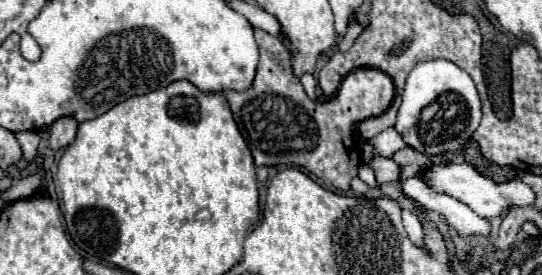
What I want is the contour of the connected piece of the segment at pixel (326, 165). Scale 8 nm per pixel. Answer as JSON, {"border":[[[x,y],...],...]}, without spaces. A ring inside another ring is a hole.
{"border":[[[256,29],[254,37],[260,47],[254,85],[242,93],[224,91],[238,125],[244,123],[254,163],[266,167],[298,165],[322,179],[326,187],[350,191],[350,181],[358,175],[362,165],[360,155],[352,151],[354,127],[364,119],[382,115],[390,107],[394,97],[392,79],[380,69],[360,67],[344,77],[330,99],[310,99],[300,79],[292,73],[290,53],[284,43],[262,29]],[[276,59],[284,61],[284,67],[280,67]]]}

